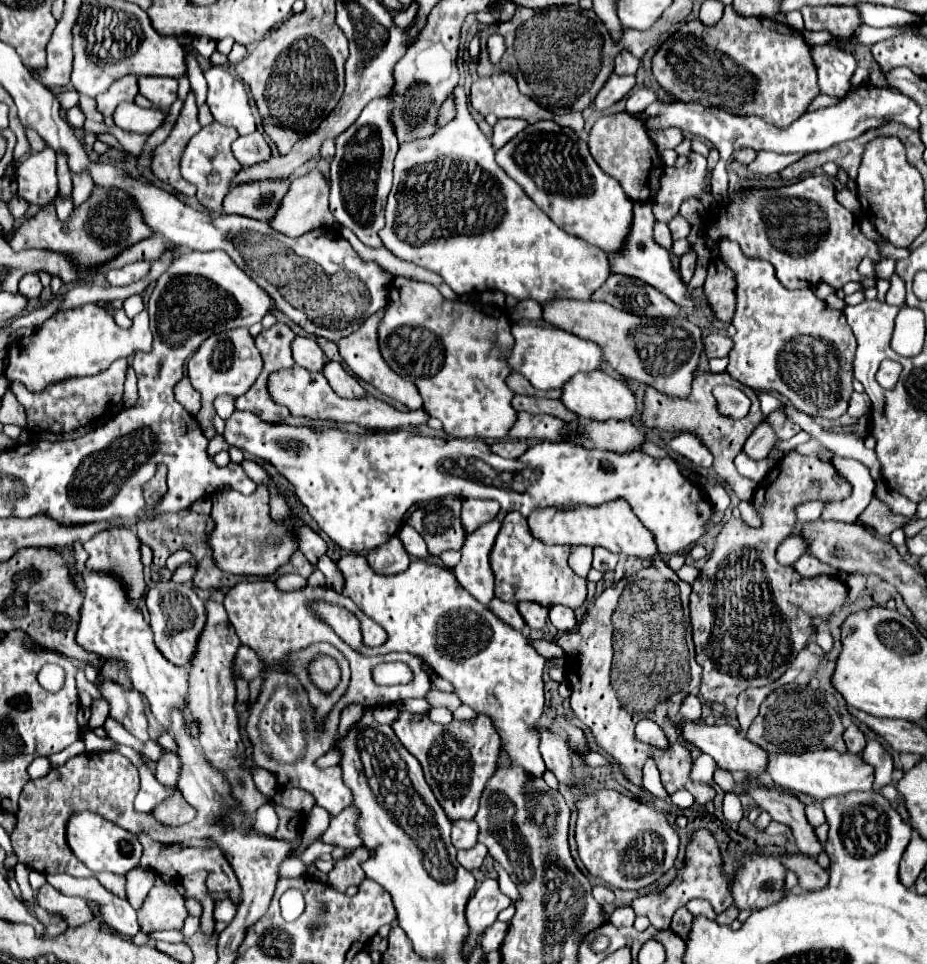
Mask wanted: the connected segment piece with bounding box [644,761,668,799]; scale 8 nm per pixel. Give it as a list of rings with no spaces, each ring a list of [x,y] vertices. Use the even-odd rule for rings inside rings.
[[[648,761],[648,765],[644,765],[644,789],[648,789],[652,795],[656,795],[660,799],[668,797],[666,789],[660,783],[660,775],[658,775],[654,761]]]

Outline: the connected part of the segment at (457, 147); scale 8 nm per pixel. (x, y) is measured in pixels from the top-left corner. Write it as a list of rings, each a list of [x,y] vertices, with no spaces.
[[[456,95],[456,109],[458,109],[456,117],[446,127],[438,129],[434,135],[400,145],[400,151],[398,151],[396,163],[394,163],[394,185],[392,185],[392,191],[388,195],[388,205],[386,205],[386,227],[380,231],[380,239],[382,239],[384,247],[388,247],[394,255],[398,255],[404,261],[412,261],[420,267],[426,267],[426,269],[438,273],[444,279],[444,283],[460,295],[484,293],[484,291],[502,291],[502,293],[512,295],[520,301],[522,299],[536,299],[538,303],[546,303],[546,301],[562,299],[562,295],[564,295],[564,299],[588,301],[590,295],[612,273],[608,255],[602,249],[596,249],[596,247],[588,245],[586,241],[580,241],[580,237],[572,237],[572,235],[564,233],[556,223],[552,223],[552,219],[548,215],[544,215],[542,209],[538,209],[538,205],[524,193],[524,189],[516,181],[512,181],[512,177],[508,177],[504,173],[504,169],[498,167],[498,163],[494,161],[494,147],[490,145],[490,141],[486,141],[486,135],[480,131],[480,127],[476,125],[472,115],[468,113],[468,107],[458,105],[458,95]]]

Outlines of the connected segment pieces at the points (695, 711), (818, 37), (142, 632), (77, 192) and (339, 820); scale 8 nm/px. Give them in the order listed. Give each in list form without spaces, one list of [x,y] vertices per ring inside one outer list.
[[[688,695],[684,699],[684,705],[680,709],[680,715],[682,715],[682,719],[688,719],[688,721],[700,721],[700,715],[702,715],[700,699],[694,697],[694,695]]]
[[[802,29],[800,31],[802,35],[804,35],[804,39],[810,43],[810,45],[818,45],[818,43],[830,43],[832,41],[832,37],[828,35],[828,33],[824,33],[824,31],[808,31],[808,29]]]
[[[86,573],[84,577],[86,591],[84,591],[84,603],[80,607],[80,623],[76,631],[76,641],[80,647],[84,647],[90,653],[102,655],[102,657],[116,657],[124,661],[124,667],[128,669],[128,677],[136,691],[146,695],[150,709],[154,713],[156,726],[148,726],[150,739],[158,740],[159,731],[169,732],[172,729],[172,713],[178,711],[184,717],[184,727],[192,737],[198,737],[198,721],[188,711],[188,669],[180,669],[172,665],[154,645],[152,641],[152,629],[144,621],[142,613],[128,605],[128,599],[124,597],[124,587],[120,581],[116,581],[110,573]]]
[[[84,173],[72,177],[72,183],[74,183],[74,191],[72,191],[72,199],[74,199],[74,205],[80,207],[84,201],[90,199],[90,193],[92,193],[92,179],[84,177]]]
[[[346,807],[340,815],[332,817],[332,823],[328,831],[320,837],[324,843],[334,843],[344,849],[358,849],[362,845],[360,841],[360,831],[356,827],[356,821],[360,817],[360,811],[354,807]]]

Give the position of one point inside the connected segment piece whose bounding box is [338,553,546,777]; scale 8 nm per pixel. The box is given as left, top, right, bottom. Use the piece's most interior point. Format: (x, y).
(493, 668)

